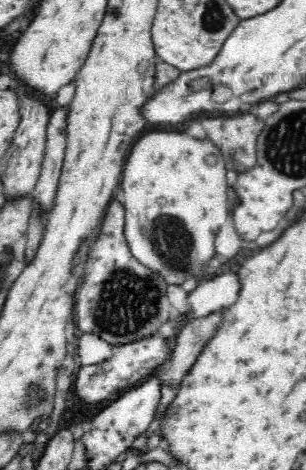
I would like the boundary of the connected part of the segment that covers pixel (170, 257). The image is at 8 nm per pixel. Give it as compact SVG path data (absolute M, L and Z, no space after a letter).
M165 130L145 134L127 155L121 177L125 238L133 256L141 264L159 272L167 284L182 285L189 276L201 274L205 264L215 256L213 240L231 214L225 161L221 149L208 137L199 139L185 132Z

